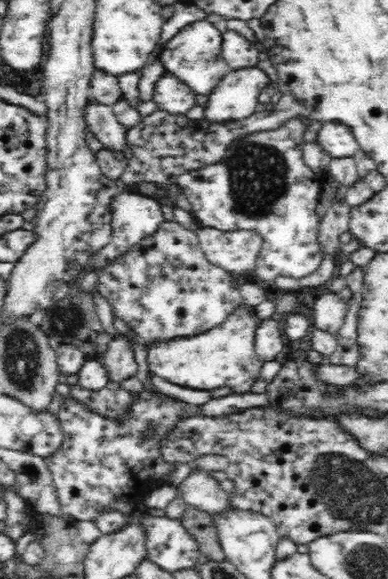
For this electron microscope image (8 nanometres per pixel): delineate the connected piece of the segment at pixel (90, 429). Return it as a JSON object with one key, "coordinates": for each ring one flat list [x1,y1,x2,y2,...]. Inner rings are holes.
{"coordinates":[[144,388,132,393,134,402,130,412,120,420,110,420,95,414,77,399,65,398,60,406,58,418,64,434,60,449,45,459,48,471,52,473,53,487,56,488,58,505,64,519,70,522,96,521,102,512,119,510,124,514,137,514,145,510,142,502,150,489,172,482,173,470,178,463,164,460,163,448,183,420,198,416,200,405,188,404,164,395,157,389]]}

